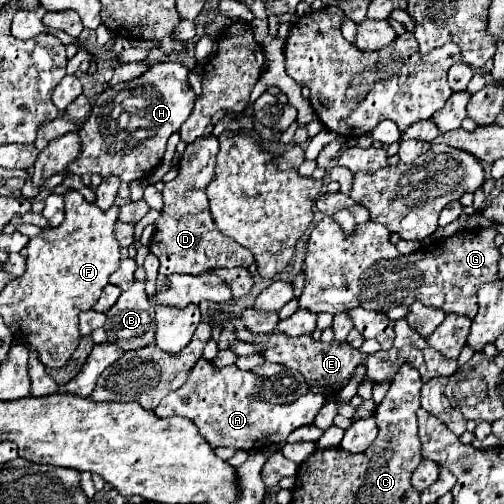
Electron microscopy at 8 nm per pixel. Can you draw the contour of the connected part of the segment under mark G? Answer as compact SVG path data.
M324 217L322 221L316 223L308 239L306 259L302 265L306 283L304 283L304 293L300 295L300 307L310 307L310 311L316 311L316 313L336 315L356 307L372 309L372 311L388 311L390 307L396 307L396 305L412 305L414 301L420 301L428 307L442 309L444 313L456 313L456 315L466 315L474 319L478 287L482 283L492 283L494 275L498 275L500 251L494 245L494 237L496 237L496 229L492 227L458 231L456 235L448 239L440 239L430 247L418 249L410 255L402 255L388 241L388 229L380 223L368 221L368 223L354 225L352 235L348 235L334 221L334 217Z

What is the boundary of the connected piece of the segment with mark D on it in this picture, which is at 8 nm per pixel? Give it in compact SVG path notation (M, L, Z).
M198 139L186 145L182 163L178 167L178 177L164 185L164 207L162 215L154 223L154 235L150 241L150 251L160 261L160 273L184 273L184 275L202 275L212 269L232 269L248 267L254 263L254 257L244 247L238 247L234 239L226 237L214 223L208 207L206 187L214 179L214 165L218 153L218 139Z

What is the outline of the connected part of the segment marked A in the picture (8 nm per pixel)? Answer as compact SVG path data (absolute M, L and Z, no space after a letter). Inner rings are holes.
M202 357L196 363L194 371L190 371L188 383L184 383L178 391L166 395L158 403L154 413L158 417L180 415L190 419L200 429L200 435L208 443L212 443L212 447L224 445L224 447L254 451L254 447L262 449L274 443L282 443L294 429L310 425L318 415L318 411L328 401L324 395L311 391L288 404L264 403L250 399L250 395L256 393L265 380L265 377L254 375L251 371L240 371L236 365L216 369L210 361Z

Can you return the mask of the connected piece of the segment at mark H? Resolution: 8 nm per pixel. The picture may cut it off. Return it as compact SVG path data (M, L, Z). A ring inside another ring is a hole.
M164 61L150 67L144 75L130 83L120 83L118 87L108 87L94 101L90 117L80 129L82 151L78 159L64 171L44 182L43 189L52 190L60 185L68 175L98 173L102 177L116 175L120 181L132 183L134 179L144 179L164 157L166 141L180 125L190 117L196 95L188 85L188 69L180 63ZM120 115L130 115L126 129L118 127Z

